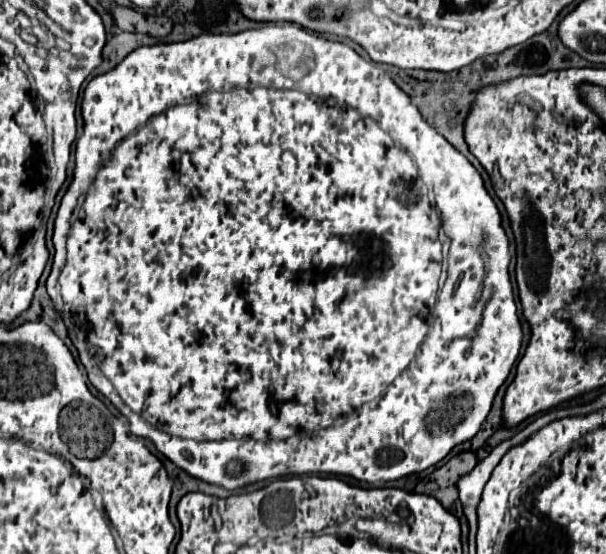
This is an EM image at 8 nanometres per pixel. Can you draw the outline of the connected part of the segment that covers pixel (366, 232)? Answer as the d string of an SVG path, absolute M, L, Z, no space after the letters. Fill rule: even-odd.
M294 23L264 25L264 27L248 29L248 31L242 31L242 33L234 33L234 35L200 35L200 37L194 37L194 39L188 39L188 41L178 41L178 43L156 43L156 45L150 45L150 47L138 47L136 51L126 55L126 59L116 69L112 69L112 71L108 71L108 73L104 73L104 75L100 75L100 77L96 77L88 83L88 87L84 91L84 101L82 101L82 117L84 117L84 133L76 143L74 179L72 179L72 185L68 187L66 195L62 197L58 217L56 217L54 223L54 248L56 252L46 287L48 287L48 295L54 301L56 309L58 309L58 291L62 295L64 305L60 307L60 315L62 315L66 327L68 327L68 335L70 335L74 347L80 353L80 363L86 367L90 383L130 421L130 431L136 437L150 439L162 455L166 455L174 465L184 469L188 475L202 479L202 481L208 481L208 483L222 485L226 489L238 489L238 487L254 483L254 481L283 478L287 475L302 475L302 473L352 475L352 477L356 477L360 481L368 481L368 483L392 481L392 479L400 479L400 477L406 477L406 475L412 475L412 473L420 473L420 471L436 465L438 461L442 461L450 453L450 449L454 445L464 443L478 433L482 421L486 419L486 415L492 407L492 399L494 399L498 387L510 375L510 369L512 369L512 365L518 357L520 343L522 343L522 327L520 327L520 319L518 319L518 313L516 313L516 303L514 303L510 275L508 275L508 263L510 263L508 237L502 229L502 219L500 219L498 207L496 207L494 199L488 195L480 173L472 167L472 163L464 155L460 155L440 133L436 133L420 117L420 113L418 113L416 105L410 101L410 97L380 67L376 67L372 61L362 59L346 43L316 37L316 33L308 33L300 25L294 25ZM398 109L404 109L404 119L396 115ZM438 237L450 237L450 241L452 241L449 249L450 265L454 265L454 271L458 275L458 277L454 277L459 281L459 283L454 281L456 285L468 283L468 276L470 275L462 275L462 273L470 273L470 267L473 271L473 268L482 265L484 271L486 271L480 297L474 305L476 321L474 321L474 333L470 337L460 337L458 335L458 323L454 321L454 317L450 317L450 313L440 315L440 309L438 309L440 293L436 301L436 291L438 291L440 263L442 263L442 245L440 245ZM458 399L464 399L468 405L466 403L456 405ZM444 409L446 409L448 419L442 417ZM428 417L432 417L432 427L448 425L448 421L450 421L450 427L440 431L440 433L432 433L432 431L428 431ZM230 461L236 461L240 465L234 475L228 475L228 471L226 471L226 465Z

